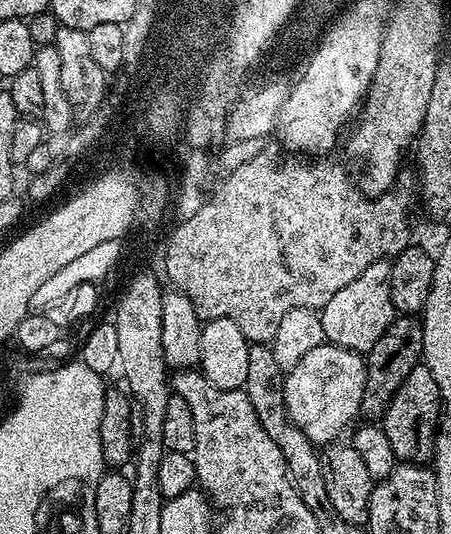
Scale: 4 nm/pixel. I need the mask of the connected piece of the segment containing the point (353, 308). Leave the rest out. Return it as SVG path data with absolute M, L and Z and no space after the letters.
M378 261L373 267L365 267L353 283L341 287L329 303L319 313L324 338L330 344L340 345L360 355L365 355L387 333L389 323L395 320L397 314L393 307L393 299L389 295L389 275L391 274L391 261Z

